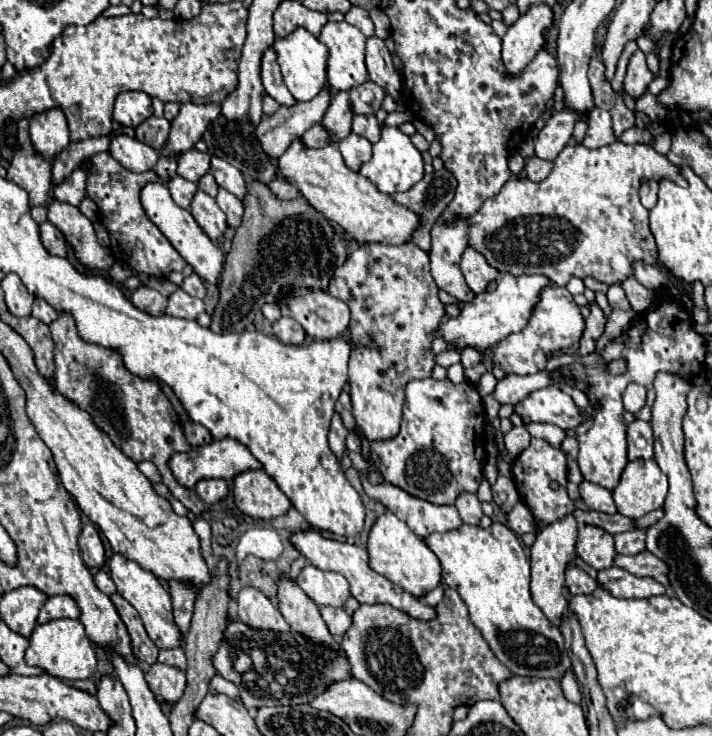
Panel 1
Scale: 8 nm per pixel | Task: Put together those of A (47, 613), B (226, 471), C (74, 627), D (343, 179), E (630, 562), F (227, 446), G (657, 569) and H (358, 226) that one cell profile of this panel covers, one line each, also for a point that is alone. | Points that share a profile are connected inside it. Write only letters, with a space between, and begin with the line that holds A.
A
B F
C
D H
E G

